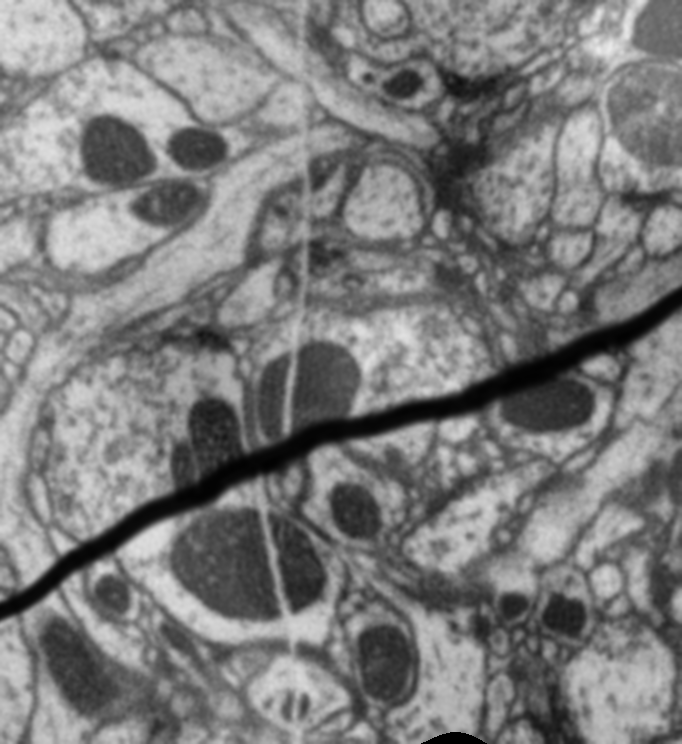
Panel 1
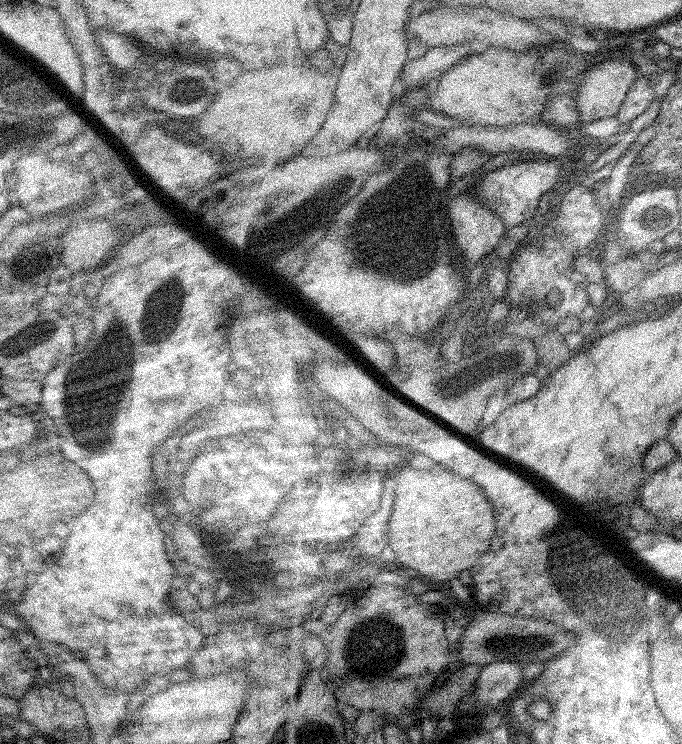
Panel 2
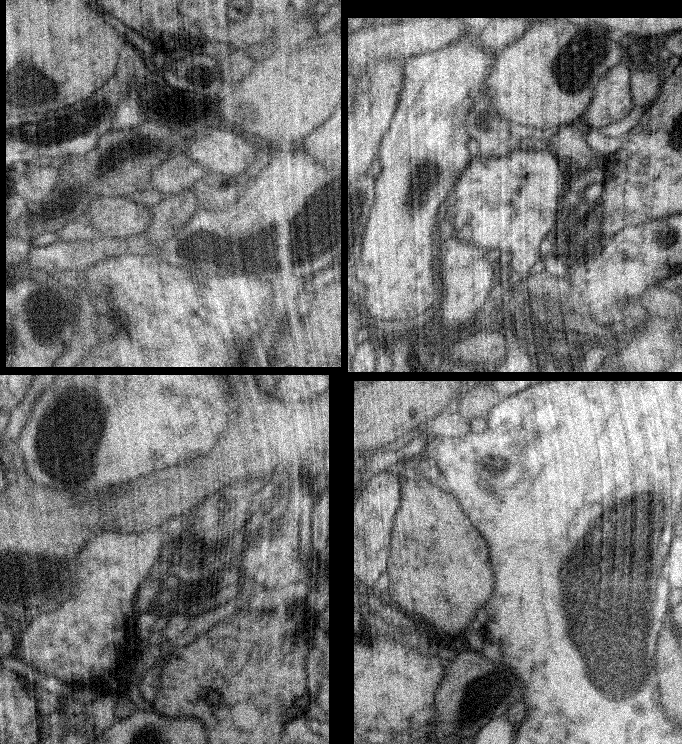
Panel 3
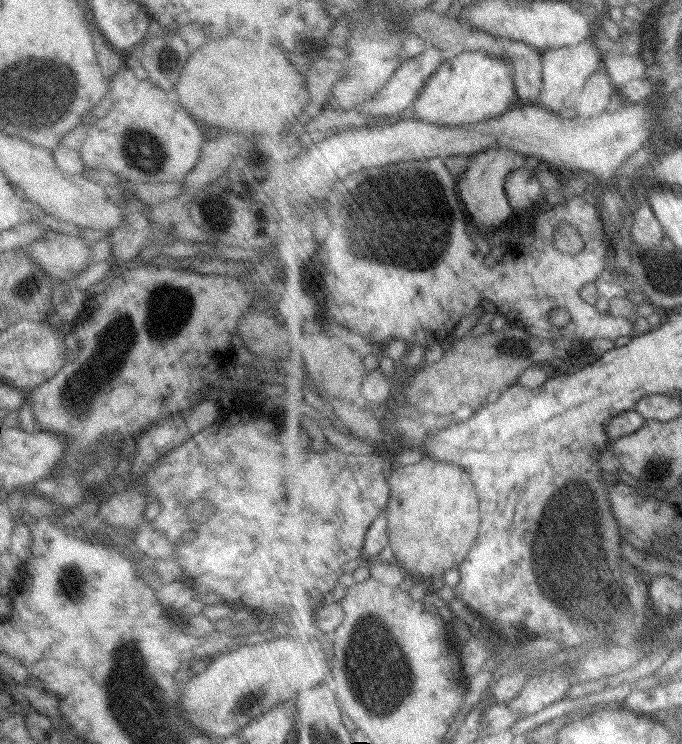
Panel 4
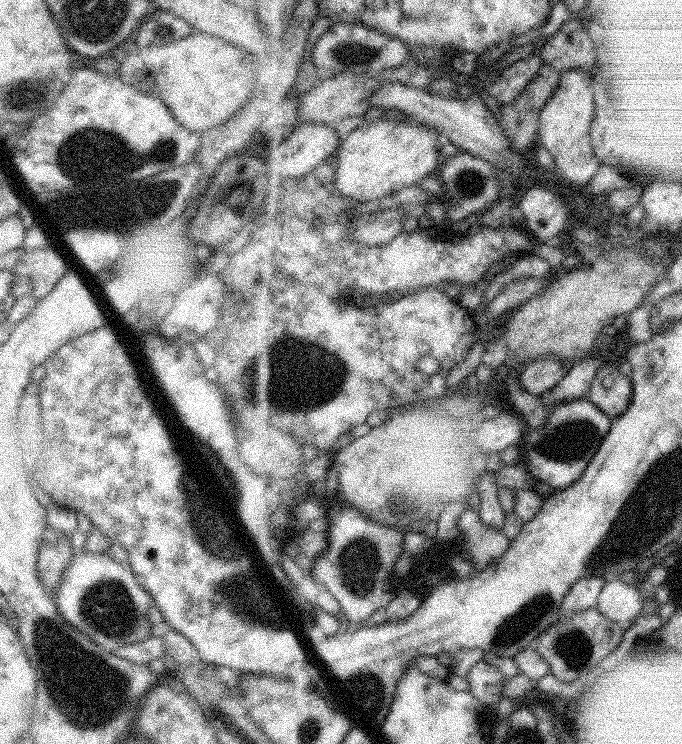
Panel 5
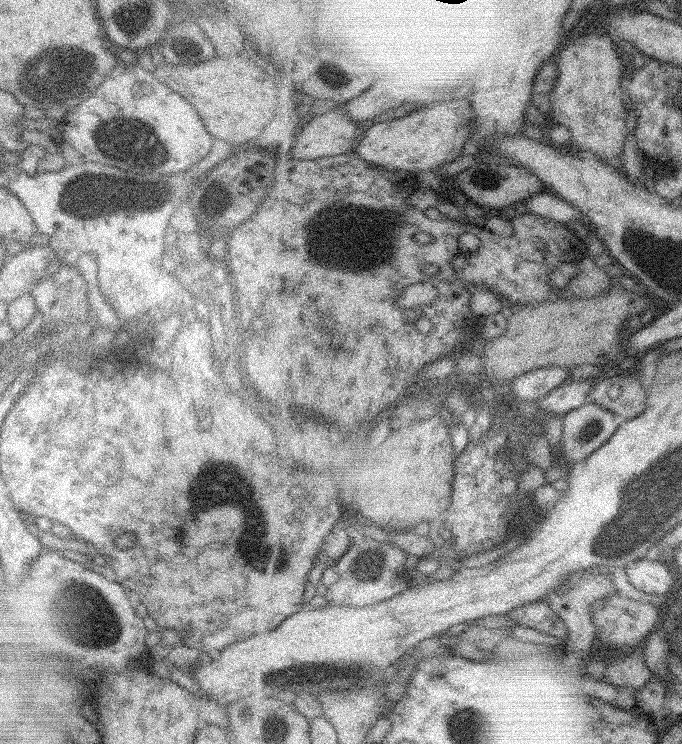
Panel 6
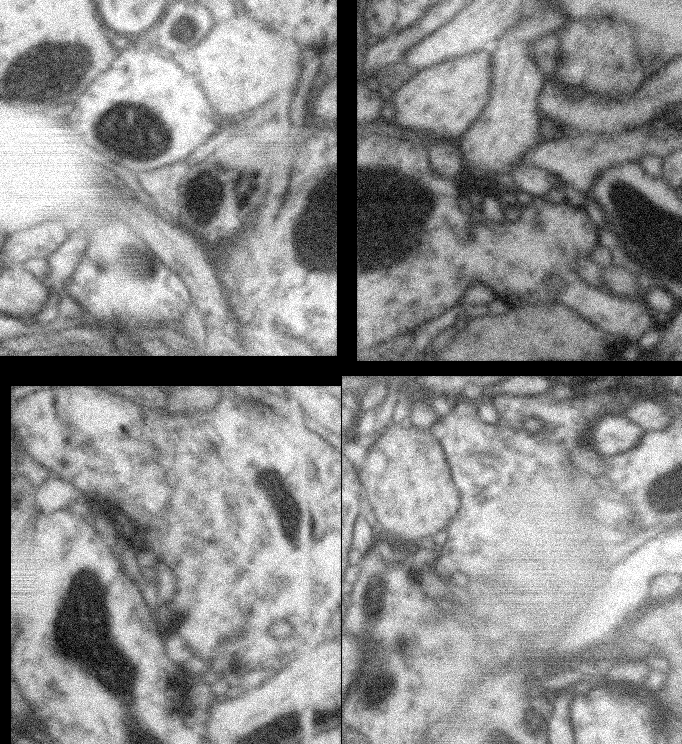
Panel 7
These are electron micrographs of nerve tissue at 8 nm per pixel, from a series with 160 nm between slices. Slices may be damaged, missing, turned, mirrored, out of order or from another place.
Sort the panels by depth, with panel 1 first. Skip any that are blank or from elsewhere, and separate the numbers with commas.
1, 5, 6, 7, 4, 2, 3

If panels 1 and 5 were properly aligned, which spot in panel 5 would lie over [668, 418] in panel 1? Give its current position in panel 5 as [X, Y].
[664, 449]

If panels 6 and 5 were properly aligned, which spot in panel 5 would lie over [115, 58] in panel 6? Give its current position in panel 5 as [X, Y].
[85, 72]

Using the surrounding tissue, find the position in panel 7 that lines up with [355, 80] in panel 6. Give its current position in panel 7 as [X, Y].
[371, 41]

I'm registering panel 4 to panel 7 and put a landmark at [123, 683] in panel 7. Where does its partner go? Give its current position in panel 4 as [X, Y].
[127, 652]

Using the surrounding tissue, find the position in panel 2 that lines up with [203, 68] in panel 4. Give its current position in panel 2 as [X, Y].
[223, 89]

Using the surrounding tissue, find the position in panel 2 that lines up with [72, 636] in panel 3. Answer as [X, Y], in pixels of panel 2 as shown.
[87, 593]

